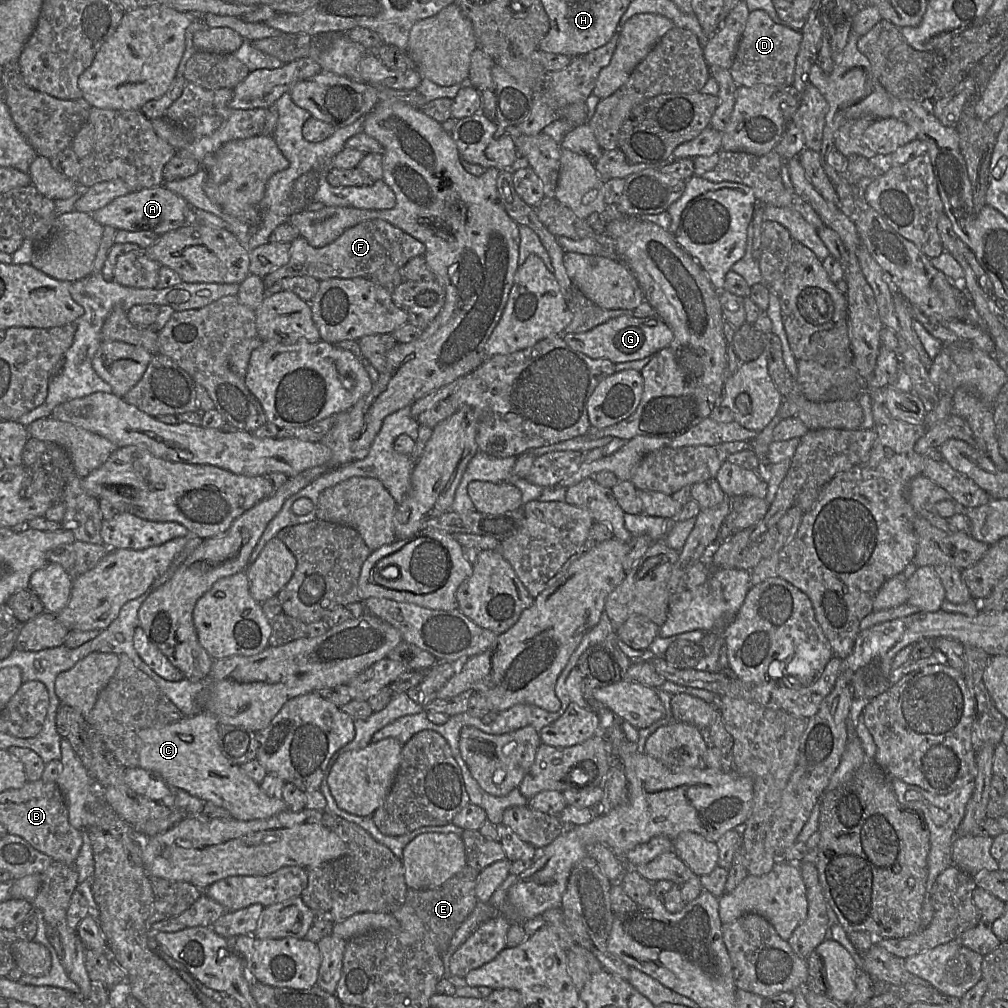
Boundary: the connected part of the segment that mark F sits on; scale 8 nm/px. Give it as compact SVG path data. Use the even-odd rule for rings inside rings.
M371 219L346 229L337 239L326 246L311 246L301 236L290 243L290 259L263 278L268 290L286 277L310 276L319 281L329 278L350 279L371 277L376 271L394 272L401 269L413 257L425 254L425 245L400 228L382 219Z

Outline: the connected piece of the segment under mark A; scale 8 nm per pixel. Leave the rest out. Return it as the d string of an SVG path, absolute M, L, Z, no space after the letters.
M160 185L132 191L125 196L118 197L91 215L103 227L111 226L117 230L129 232L153 232L161 236L186 224L185 215L188 206L189 204L184 198L167 189L164 185Z

